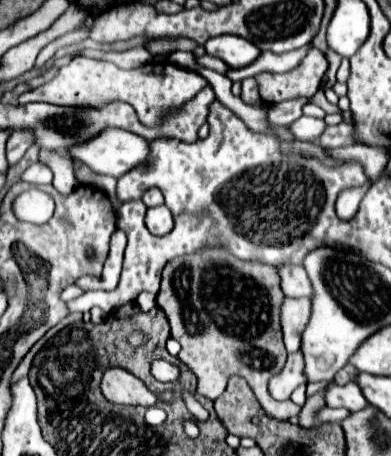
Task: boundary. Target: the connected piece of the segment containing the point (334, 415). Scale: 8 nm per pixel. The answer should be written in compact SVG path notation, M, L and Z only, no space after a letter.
M324 407L324 411L320 411L318 419L322 423L342 423L346 419L346 415L350 415L350 411L346 409L330 409L330 407Z

